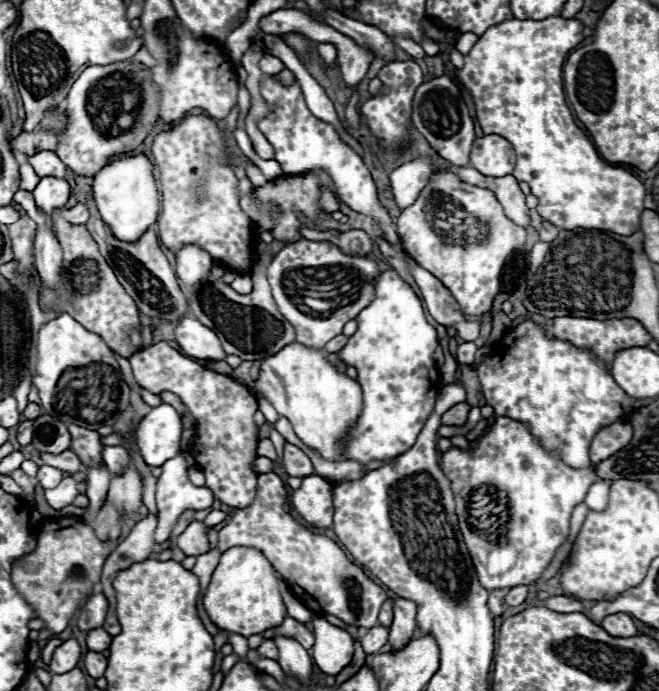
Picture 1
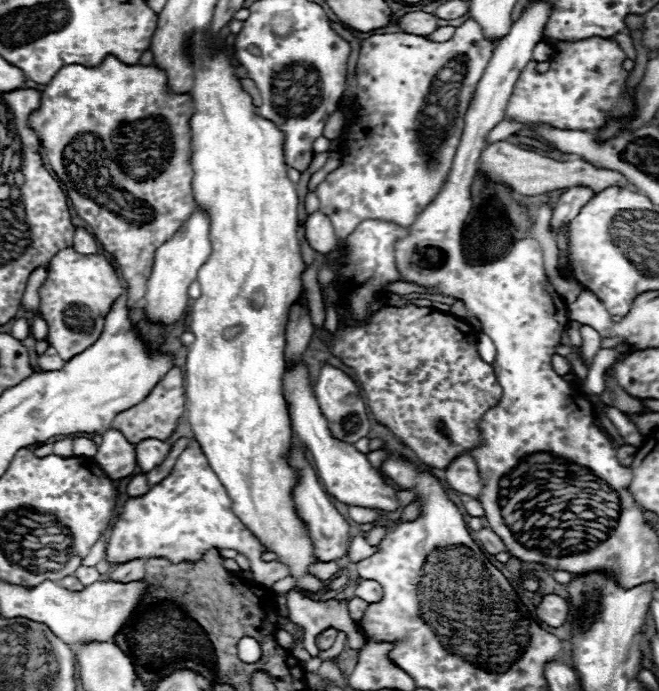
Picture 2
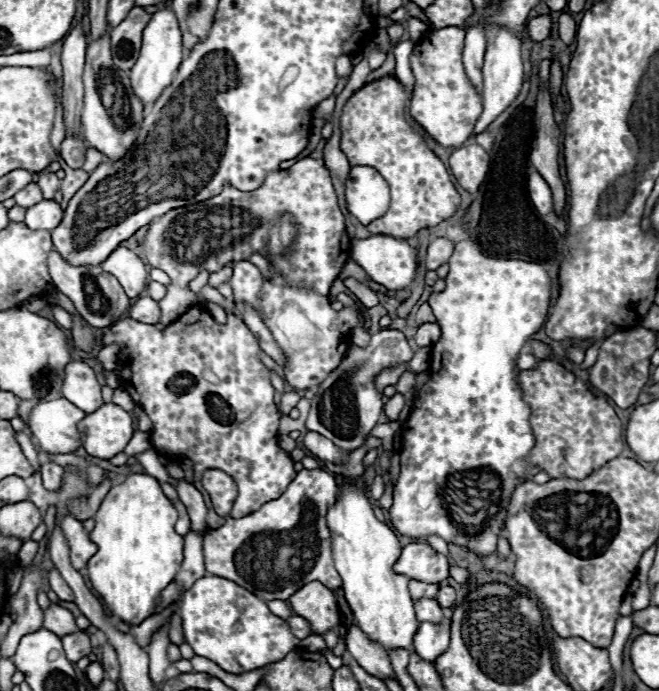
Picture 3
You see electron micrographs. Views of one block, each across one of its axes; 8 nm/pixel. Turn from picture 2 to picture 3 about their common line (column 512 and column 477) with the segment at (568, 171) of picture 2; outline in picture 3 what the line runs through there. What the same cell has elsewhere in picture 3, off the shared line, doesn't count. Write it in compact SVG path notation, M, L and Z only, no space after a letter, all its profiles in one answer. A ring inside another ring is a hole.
M478 144L462 146L450 156L450 168L452 168L452 174L458 180L458 184L464 190L476 194L488 174L490 156Z

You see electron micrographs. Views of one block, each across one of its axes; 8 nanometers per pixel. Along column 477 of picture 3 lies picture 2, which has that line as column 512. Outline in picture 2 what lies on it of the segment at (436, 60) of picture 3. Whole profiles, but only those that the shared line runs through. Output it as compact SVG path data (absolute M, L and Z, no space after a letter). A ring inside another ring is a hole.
M600 36L562 44L566 44L566 52L558 52L558 56L552 58L548 72L540 74L534 60L526 64L516 80L504 116L526 126L550 124L562 130L596 130L608 116L630 116L634 104L632 98L624 94L628 72L622 68L622 62L626 56L618 44Z

